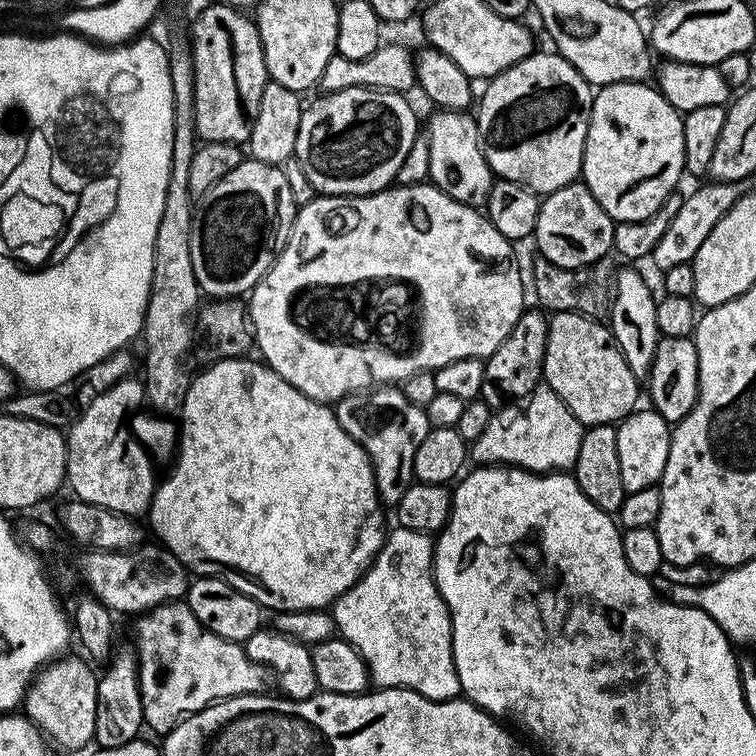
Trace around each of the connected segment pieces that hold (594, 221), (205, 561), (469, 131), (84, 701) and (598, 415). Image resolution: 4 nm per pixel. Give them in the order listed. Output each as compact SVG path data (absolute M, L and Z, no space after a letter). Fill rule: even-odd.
M573 182L547 193L541 199L534 241L536 240L537 246L540 247L539 255L543 259L554 262L563 268L581 268L596 260L605 259L613 251L612 239L615 229L616 224L606 214L606 210L602 210L602 206L594 198L592 191L582 182Z
M237 358L234 360L218 360L207 365L205 372L191 377L186 394L186 402L182 409L182 417L178 420L178 451L174 456L176 469L168 477L161 479L152 494L152 504L146 513L146 524L157 536L155 538L188 567L189 573L197 577L216 576L225 580L230 586L242 590L250 598L260 603L261 609L285 612L286 610L327 609L336 603L338 597L346 594L350 586L360 581L365 570L372 564L372 559L380 553L384 544L386 527L380 503L380 492L374 482L372 459L342 430L335 411L329 405L319 404L317 400L306 398L290 382L286 382L274 369L259 359Z
M436 110L433 113L428 120L426 133L430 146L428 180L467 208L483 209L488 203L494 173L484 157L475 115L468 110L463 112Z
M65 654L47 664L32 677L32 683L28 685L28 691L24 693L22 701L23 715L27 716L41 733L59 751L76 752L79 748L91 745L95 741L94 734L94 714L98 710L98 686L96 685L97 673L92 673L93 665L87 659Z
M554 312L548 322L546 338L546 354L544 355L543 383L566 404L570 414L584 426L593 424L615 425L625 420L632 412L637 411L636 399L642 396L642 384L634 378L630 366L626 366L626 358L622 358L622 350L616 345L612 329L607 323L591 320L581 312Z

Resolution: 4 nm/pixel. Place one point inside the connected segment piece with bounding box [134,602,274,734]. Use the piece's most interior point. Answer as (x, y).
(184, 668)

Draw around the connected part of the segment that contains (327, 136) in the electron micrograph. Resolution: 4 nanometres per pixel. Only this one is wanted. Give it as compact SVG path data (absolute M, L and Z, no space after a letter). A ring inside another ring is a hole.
M347 88L346 90L320 94L317 97L317 100L312 105L309 103L305 107L302 114L302 122L298 126L298 142L296 143L296 154L294 157L302 166L302 170L306 170L306 178L310 178L313 189L317 193L326 196L369 196L372 192L381 192L384 188L389 187L396 179L398 166L402 166L410 146L414 146L414 142L418 138L418 132L416 132L416 112L404 101L407 99L401 93L381 92L379 88Z

